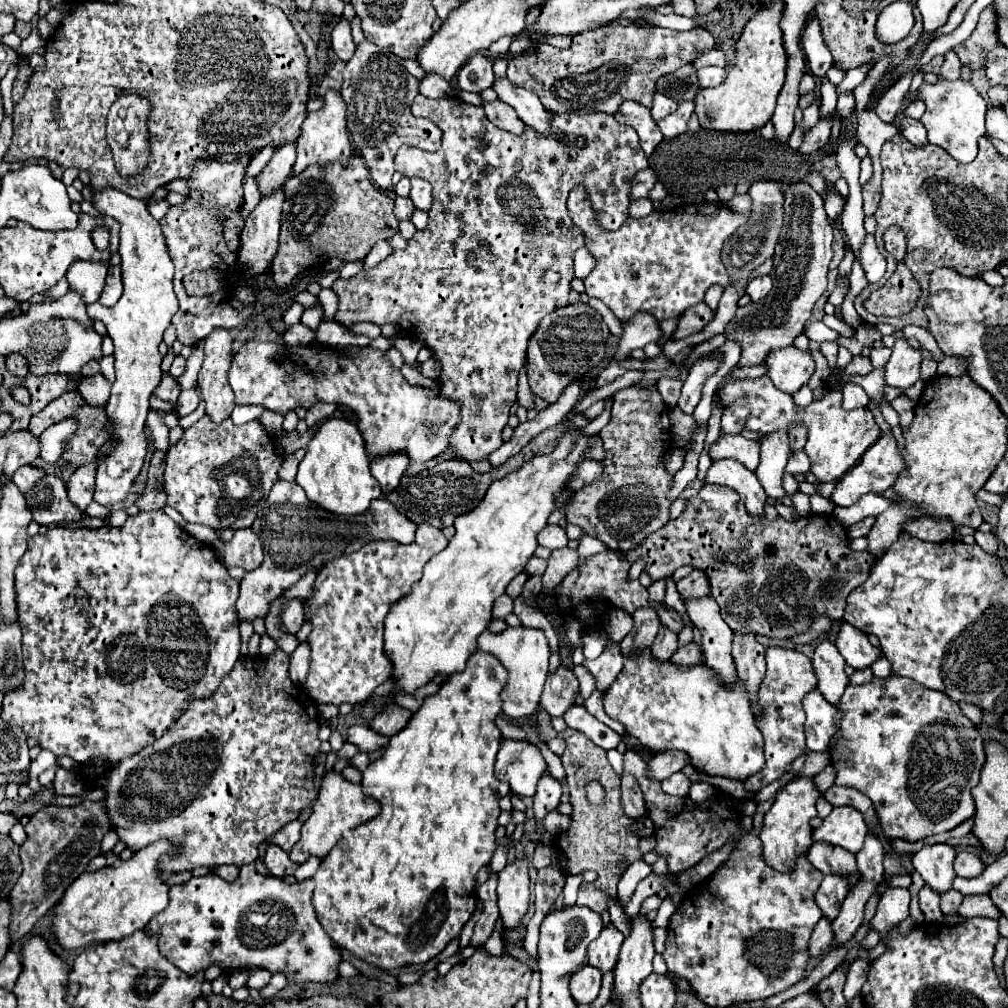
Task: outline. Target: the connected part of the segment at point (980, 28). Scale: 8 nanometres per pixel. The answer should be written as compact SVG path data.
M991 7L983 9L979 15L979 23L971 37L955 47L955 53L961 59L961 65L971 69L983 69L987 61L987 51L997 47L997 31L995 31L995 11Z

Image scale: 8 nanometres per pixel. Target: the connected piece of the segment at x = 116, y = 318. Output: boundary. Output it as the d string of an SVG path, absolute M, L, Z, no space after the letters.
M117 189L95 191L95 209L107 217L113 217L119 225L119 255L121 255L121 277L123 295L113 307L103 307L94 302L87 305L87 315L99 319L107 327L107 335L115 345L115 373L117 379L111 389L111 397L105 403L105 413L109 419L109 435L117 445L109 455L97 457L97 485L95 501L101 505L117 505L127 495L129 489L143 467L147 455L147 435L145 419L149 413L149 397L161 381L161 353L159 343L163 333L177 311L177 297L173 293L173 261L167 253L159 221L147 213L147 205L141 199L133 199Z

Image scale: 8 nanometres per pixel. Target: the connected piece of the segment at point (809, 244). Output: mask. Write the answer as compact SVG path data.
M805 183L789 185L783 197L783 227L773 255L773 269L769 273L773 277L773 289L763 301L739 307L725 327L725 337L741 345L737 367L761 365L771 351L791 347L795 337L803 333L815 301L827 287L827 267L833 257L833 227L823 209L823 199Z

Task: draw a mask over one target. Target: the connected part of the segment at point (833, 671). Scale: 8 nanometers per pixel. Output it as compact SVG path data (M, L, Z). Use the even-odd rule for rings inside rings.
M823 641L815 649L813 671L817 675L817 691L833 705L839 705L845 687L849 685L849 677L845 673L845 659L837 651L837 647L829 641Z

